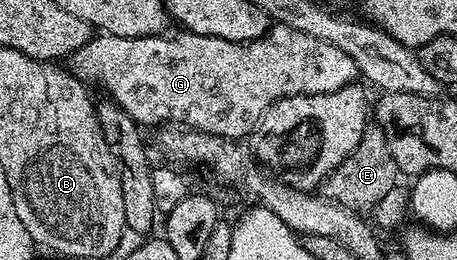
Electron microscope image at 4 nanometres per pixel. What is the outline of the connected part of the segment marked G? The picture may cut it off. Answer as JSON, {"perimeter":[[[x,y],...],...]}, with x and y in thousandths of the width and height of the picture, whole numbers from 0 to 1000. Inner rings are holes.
{"perimeter":[[[608,92],[589,104],[586,123],[573,146],[547,154],[532,169],[497,154],[495,146],[468,146],[466,138],[425,131],[409,115],[394,115],[387,127],[387,138],[376,138],[379,131],[352,131],[348,138],[304,138],[302,146],[219,131],[193,154],[188,177],[162,192],[155,215],[147,219],[144,258],[166,304],[182,308],[195,327],[210,323],[219,308],[221,331],[236,350],[230,358],[258,408],[267,408],[267,423],[276,423],[276,438],[284,438],[284,454],[293,454],[300,477],[309,485],[350,473],[359,473],[359,485],[400,485],[411,500],[457,508],[470,523],[488,523],[490,535],[510,546],[525,546],[532,523],[534,535],[549,527],[560,481],[569,473],[569,458],[578,450],[582,423],[591,408],[600,408],[600,392],[608,392],[628,369],[722,362],[731,346],[748,346],[757,327],[772,319],[783,292],[779,242],[775,238],[775,223],[766,223],[766,208],[748,208],[748,192],[740,192],[740,177],[726,177],[722,162],[705,162],[705,146],[678,146],[678,131],[661,131],[661,115],[643,115],[635,100]]]}

